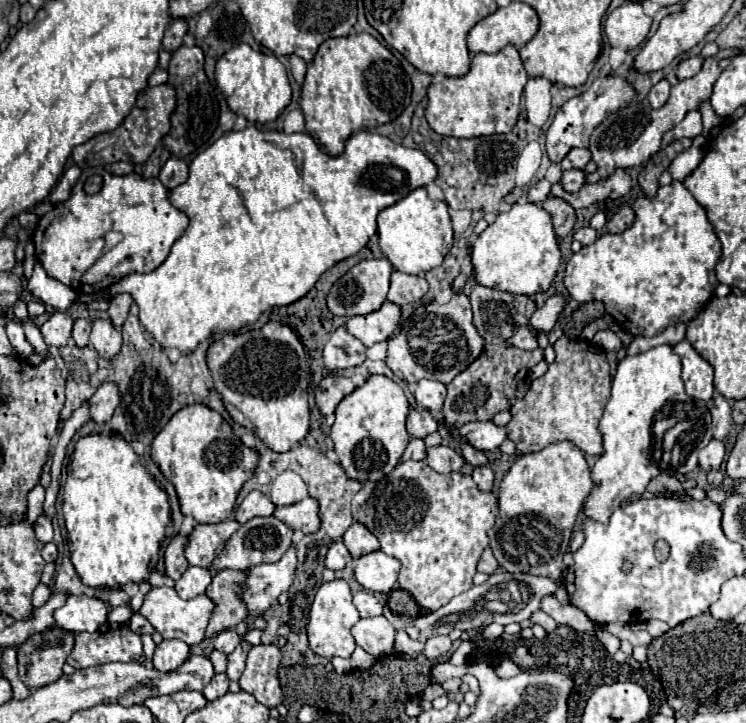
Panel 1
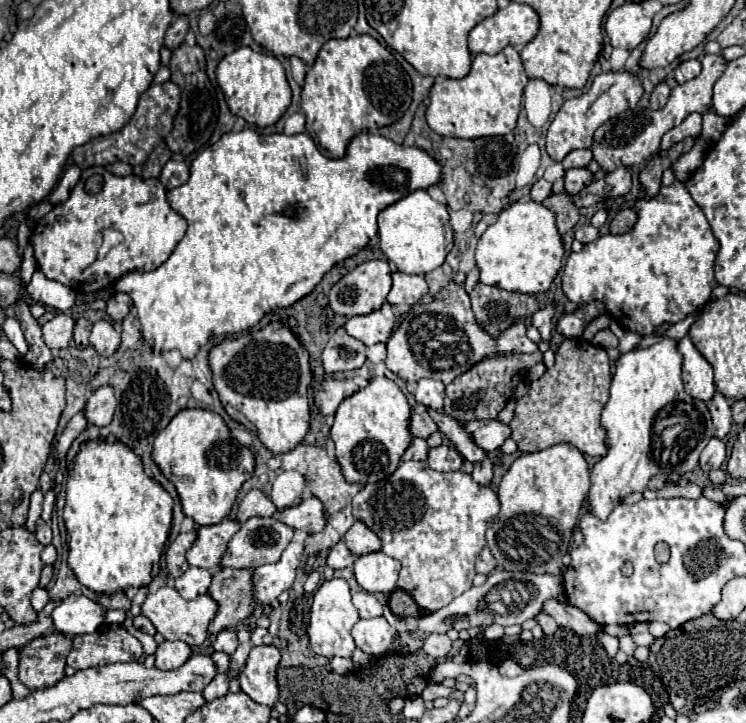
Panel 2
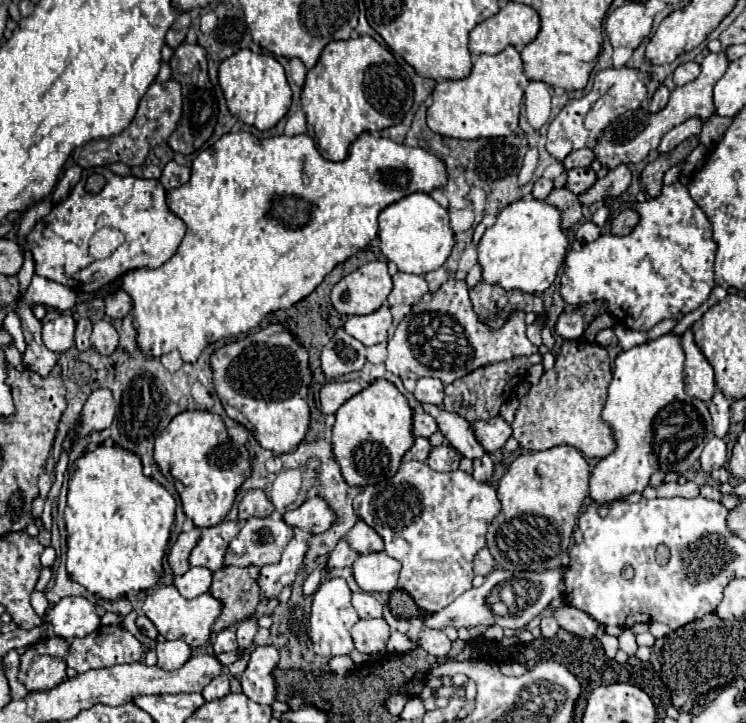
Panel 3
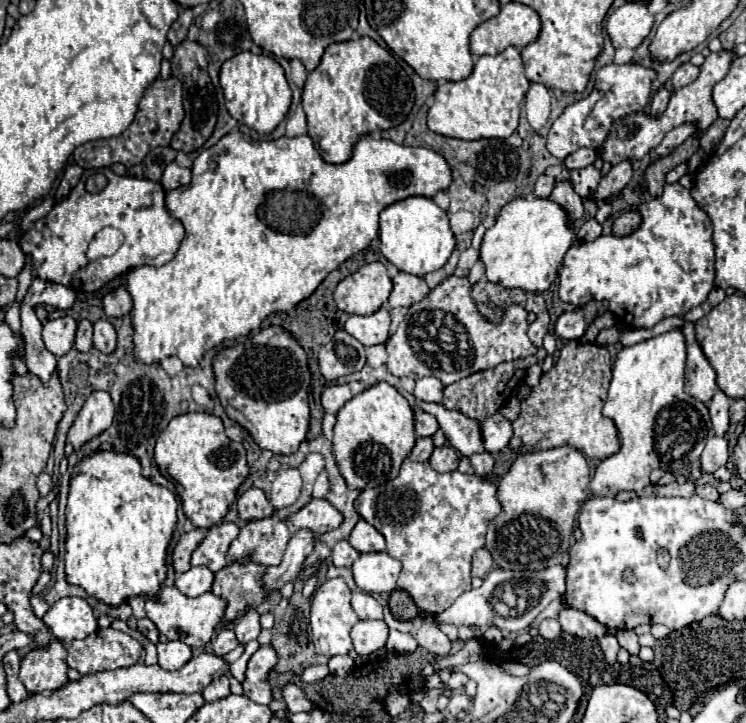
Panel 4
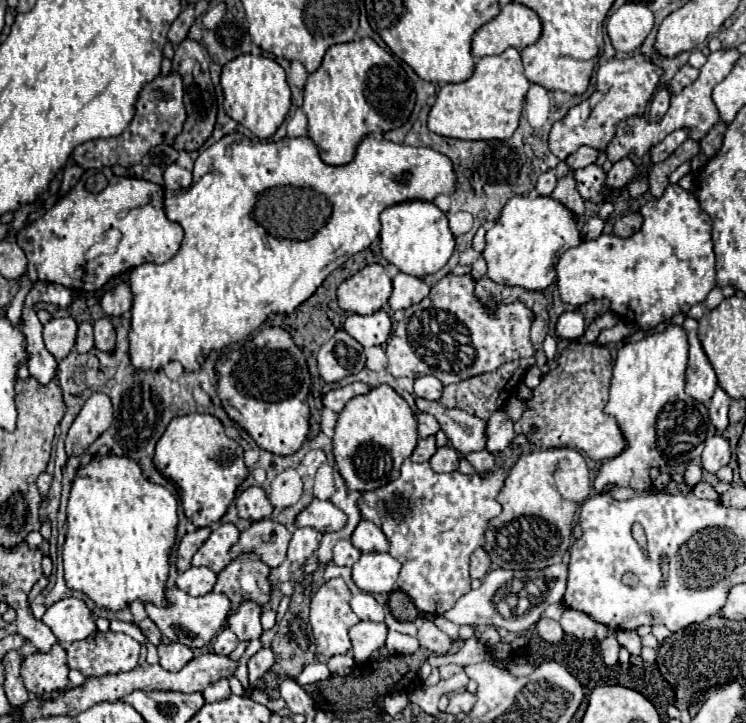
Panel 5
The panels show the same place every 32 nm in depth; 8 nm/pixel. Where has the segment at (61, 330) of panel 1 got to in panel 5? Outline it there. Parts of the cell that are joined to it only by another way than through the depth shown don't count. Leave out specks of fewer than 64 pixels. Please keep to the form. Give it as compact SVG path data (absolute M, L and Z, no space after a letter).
M74 318L50 320L44 326L44 344L56 360L64 360L70 354L70 350L74 348L76 330L78 330L78 326L76 326Z

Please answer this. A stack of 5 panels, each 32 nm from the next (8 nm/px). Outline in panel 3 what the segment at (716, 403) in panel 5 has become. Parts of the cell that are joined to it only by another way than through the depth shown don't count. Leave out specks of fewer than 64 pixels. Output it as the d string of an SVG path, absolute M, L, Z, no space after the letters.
M718 390L712 400L708 402L708 410L712 414L712 424L714 424L714 434L724 438L728 428L730 428L730 400Z

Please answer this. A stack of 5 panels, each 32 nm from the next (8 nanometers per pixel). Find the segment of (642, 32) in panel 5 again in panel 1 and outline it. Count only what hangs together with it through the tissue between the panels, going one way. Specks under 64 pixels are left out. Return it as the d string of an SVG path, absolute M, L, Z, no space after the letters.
M626 1L608 14L604 32L610 40L610 46L634 50L646 40L653 17L644 13L642 2Z

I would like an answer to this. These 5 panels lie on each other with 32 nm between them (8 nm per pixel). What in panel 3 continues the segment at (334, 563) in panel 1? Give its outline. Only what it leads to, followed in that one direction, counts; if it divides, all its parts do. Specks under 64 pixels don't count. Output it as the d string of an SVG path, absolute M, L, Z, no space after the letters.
M340 540L328 558L328 566L332 568L348 568L354 564L358 554L348 546L346 540Z

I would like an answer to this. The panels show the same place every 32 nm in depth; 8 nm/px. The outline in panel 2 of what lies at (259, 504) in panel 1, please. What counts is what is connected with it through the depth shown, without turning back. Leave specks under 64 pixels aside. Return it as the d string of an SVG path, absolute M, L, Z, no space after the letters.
M250 490L242 502L238 504L238 522L246 522L252 516L272 516L276 512L276 506L268 500L268 496L262 490Z

